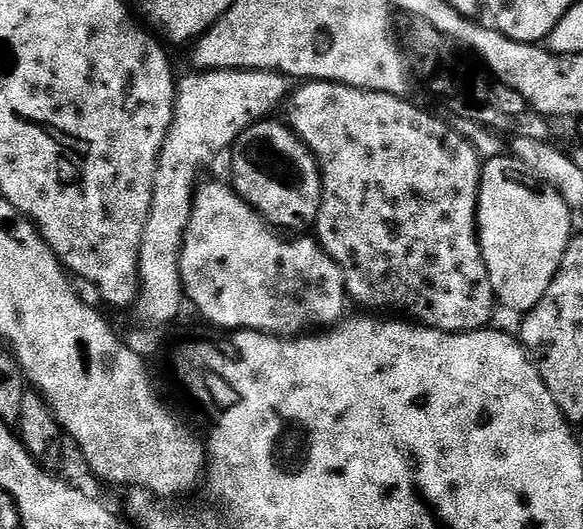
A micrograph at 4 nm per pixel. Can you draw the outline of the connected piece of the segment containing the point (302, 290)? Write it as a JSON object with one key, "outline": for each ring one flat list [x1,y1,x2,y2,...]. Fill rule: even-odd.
{"outline":[[199,183,180,258,185,299,189,303,191,300,195,310,208,323,215,324,218,330,263,332,269,336,297,338,311,330,333,328,347,315,344,274,317,239,302,239,306,238,283,238,279,235,251,204,240,199,229,183]]}

